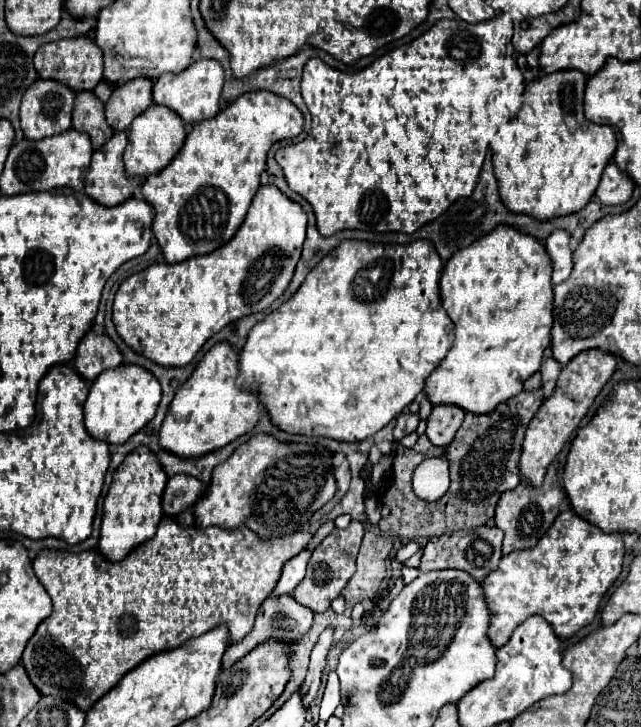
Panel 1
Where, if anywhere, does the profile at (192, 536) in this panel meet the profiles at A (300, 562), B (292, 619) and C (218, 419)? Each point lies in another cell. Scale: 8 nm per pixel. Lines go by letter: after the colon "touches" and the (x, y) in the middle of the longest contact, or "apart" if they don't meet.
A: touches (282, 570)
B: touches (253, 623)
C: apart

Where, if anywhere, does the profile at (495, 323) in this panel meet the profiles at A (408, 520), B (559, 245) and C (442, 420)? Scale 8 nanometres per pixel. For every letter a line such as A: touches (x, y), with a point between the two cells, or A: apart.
A: touches (495, 407)
B: touches (550, 263)
C: touches (451, 405)

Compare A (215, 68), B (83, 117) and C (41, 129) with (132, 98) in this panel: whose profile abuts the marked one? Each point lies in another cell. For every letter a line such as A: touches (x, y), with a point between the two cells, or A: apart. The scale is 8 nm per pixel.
A: touches (151, 91)
B: touches (106, 120)
C: apart

